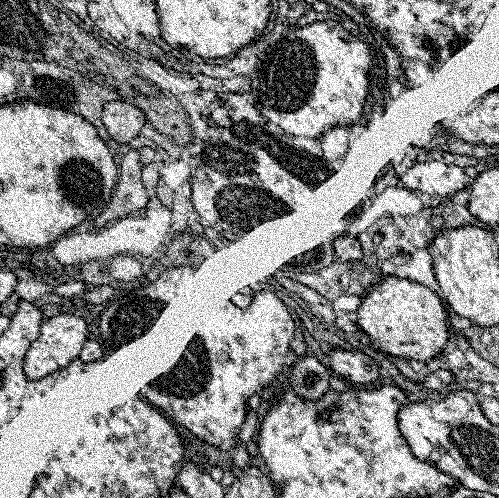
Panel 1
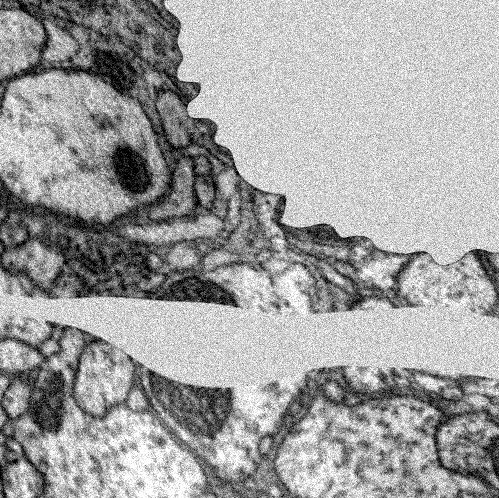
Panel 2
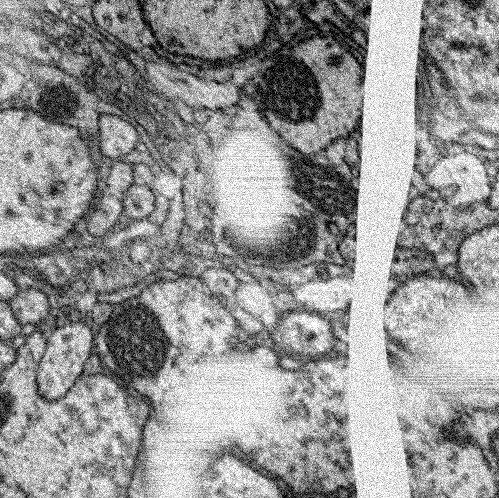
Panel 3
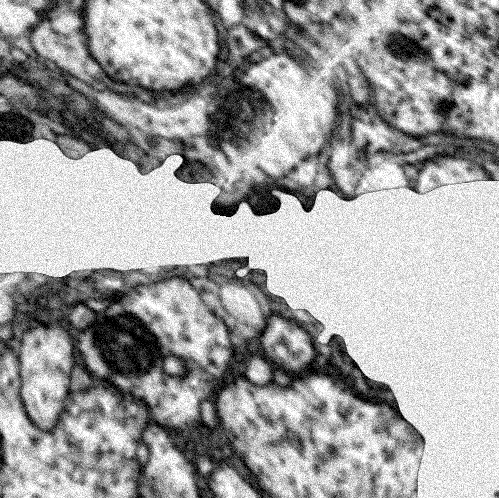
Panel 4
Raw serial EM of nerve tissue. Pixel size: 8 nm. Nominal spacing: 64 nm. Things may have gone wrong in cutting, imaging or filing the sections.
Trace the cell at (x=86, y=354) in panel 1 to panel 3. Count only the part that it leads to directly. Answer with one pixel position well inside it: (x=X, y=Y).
(x=93, y=366)

